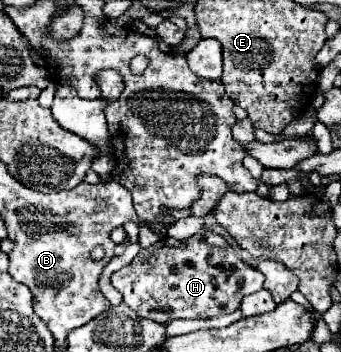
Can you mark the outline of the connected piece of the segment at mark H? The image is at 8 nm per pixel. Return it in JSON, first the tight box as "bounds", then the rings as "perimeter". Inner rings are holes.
{"bounds":[112,229,264,323],"perimeter":[[[206,229],[186,241],[168,237],[156,245],[150,245],[148,249],[142,249],[130,265],[112,275],[112,285],[122,293],[124,303],[142,317],[158,323],[166,323],[170,319],[210,319],[220,313],[232,313],[236,309],[234,299],[238,297],[242,303],[242,297],[260,291],[262,283],[264,277],[260,271],[246,265],[220,235]]]}

